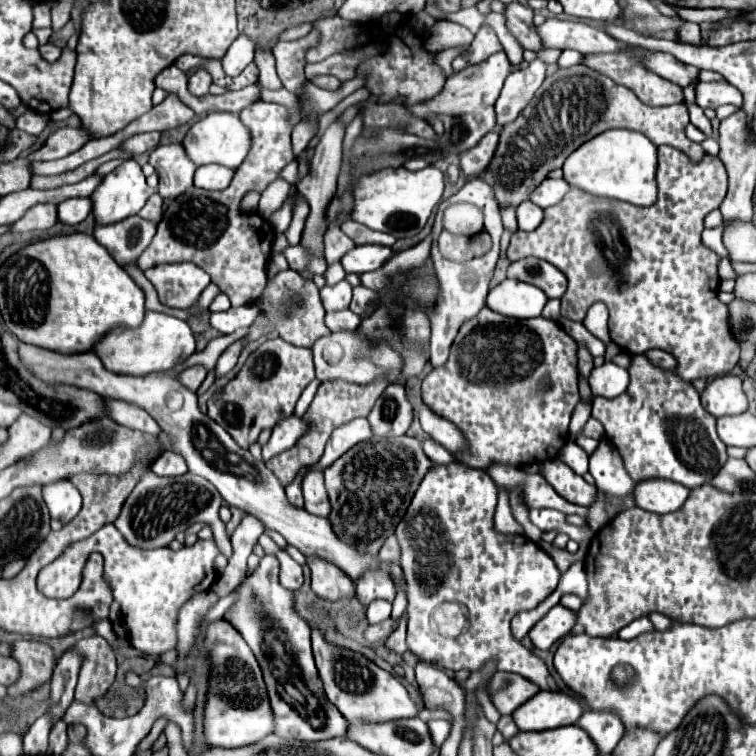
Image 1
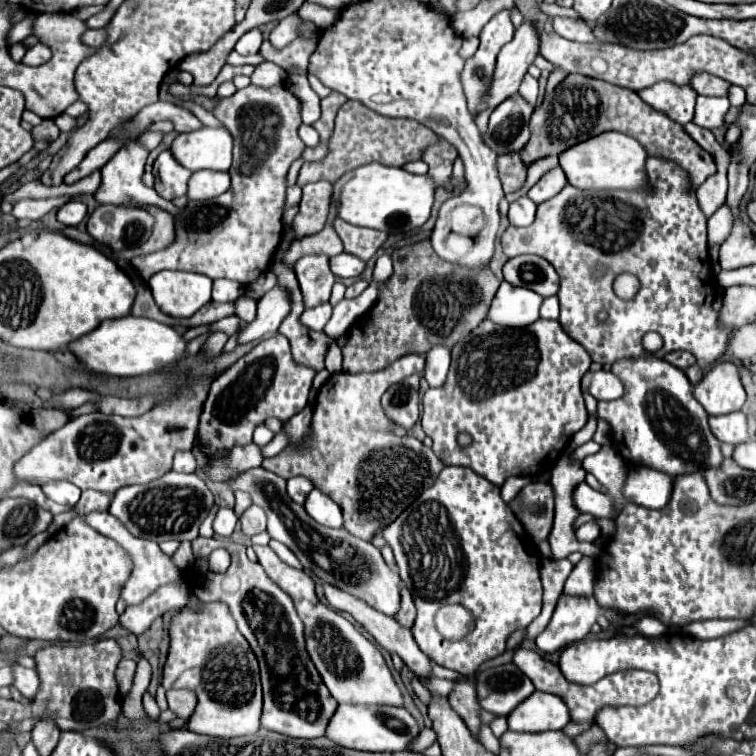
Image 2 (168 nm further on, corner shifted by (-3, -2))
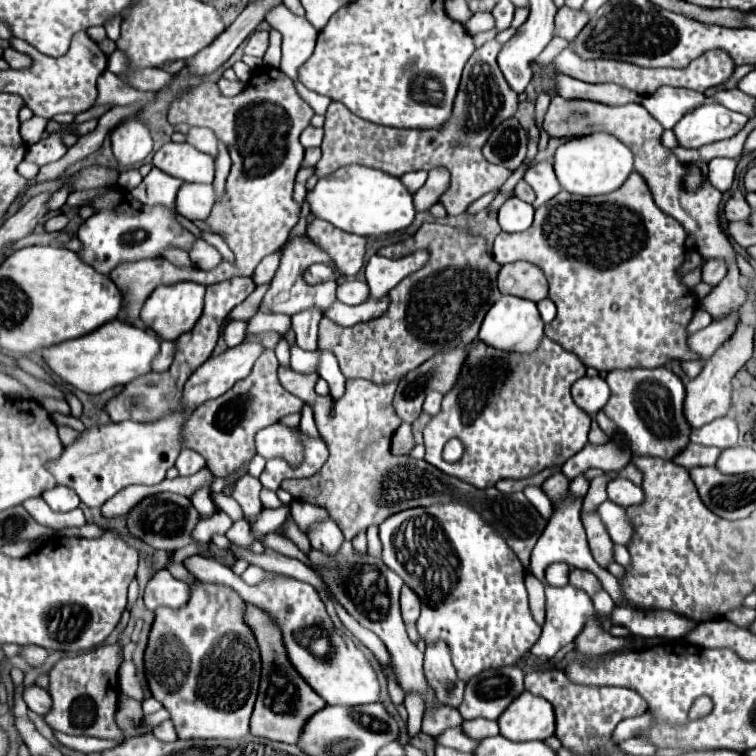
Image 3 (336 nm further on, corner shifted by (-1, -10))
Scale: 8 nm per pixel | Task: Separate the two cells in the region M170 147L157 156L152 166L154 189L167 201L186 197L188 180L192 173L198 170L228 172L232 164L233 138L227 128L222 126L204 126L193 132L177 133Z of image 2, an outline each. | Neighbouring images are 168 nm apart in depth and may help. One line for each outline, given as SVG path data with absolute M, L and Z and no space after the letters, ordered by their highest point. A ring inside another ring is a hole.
M222 126L177 133L170 147L171 155L192 173L198 170L228 172L232 164L233 138Z
M164 149L157 156L152 169L154 189L164 200L172 201L186 197L188 180L192 172L181 166L169 150Z

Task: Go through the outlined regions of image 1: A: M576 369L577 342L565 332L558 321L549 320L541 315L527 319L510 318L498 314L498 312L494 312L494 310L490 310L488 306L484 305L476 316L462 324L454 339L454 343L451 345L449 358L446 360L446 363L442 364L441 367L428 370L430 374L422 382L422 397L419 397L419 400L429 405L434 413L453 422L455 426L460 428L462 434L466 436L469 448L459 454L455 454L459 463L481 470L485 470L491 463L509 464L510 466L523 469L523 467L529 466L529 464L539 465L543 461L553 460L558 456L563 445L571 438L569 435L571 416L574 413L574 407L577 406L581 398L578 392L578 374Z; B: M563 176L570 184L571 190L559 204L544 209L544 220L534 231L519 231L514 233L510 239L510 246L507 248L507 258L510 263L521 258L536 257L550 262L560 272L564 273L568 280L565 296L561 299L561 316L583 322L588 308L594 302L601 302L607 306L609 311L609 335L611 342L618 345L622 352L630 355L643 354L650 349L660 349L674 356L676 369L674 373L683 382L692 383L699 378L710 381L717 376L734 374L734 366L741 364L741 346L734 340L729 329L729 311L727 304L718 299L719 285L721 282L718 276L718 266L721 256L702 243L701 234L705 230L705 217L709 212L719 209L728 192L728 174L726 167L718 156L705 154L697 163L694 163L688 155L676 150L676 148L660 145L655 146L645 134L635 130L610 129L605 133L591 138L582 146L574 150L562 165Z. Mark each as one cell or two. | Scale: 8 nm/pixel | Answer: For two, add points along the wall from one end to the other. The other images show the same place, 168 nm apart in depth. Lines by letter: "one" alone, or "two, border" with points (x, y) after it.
A: one
B: two, border (657, 146), (656, 199), (649, 205), (636, 205), (571, 187)

